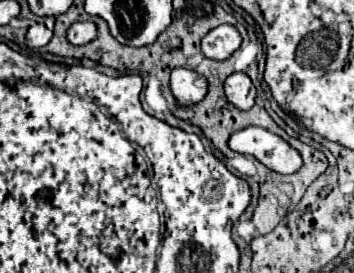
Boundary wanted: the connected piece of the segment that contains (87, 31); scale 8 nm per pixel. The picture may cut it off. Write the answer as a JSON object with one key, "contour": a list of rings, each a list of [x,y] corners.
{"contour":[[[81,21],[81,23],[73,23],[67,37],[73,45],[85,45],[89,41],[93,41],[97,35],[97,25],[93,21]]]}

